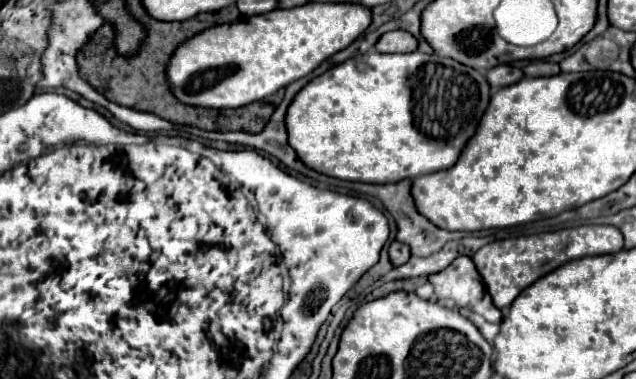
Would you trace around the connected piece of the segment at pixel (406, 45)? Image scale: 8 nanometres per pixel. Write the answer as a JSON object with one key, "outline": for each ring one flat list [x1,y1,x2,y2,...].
{"outline":[[388,31,376,43,378,53,412,53,418,49,418,39,408,31]]}

